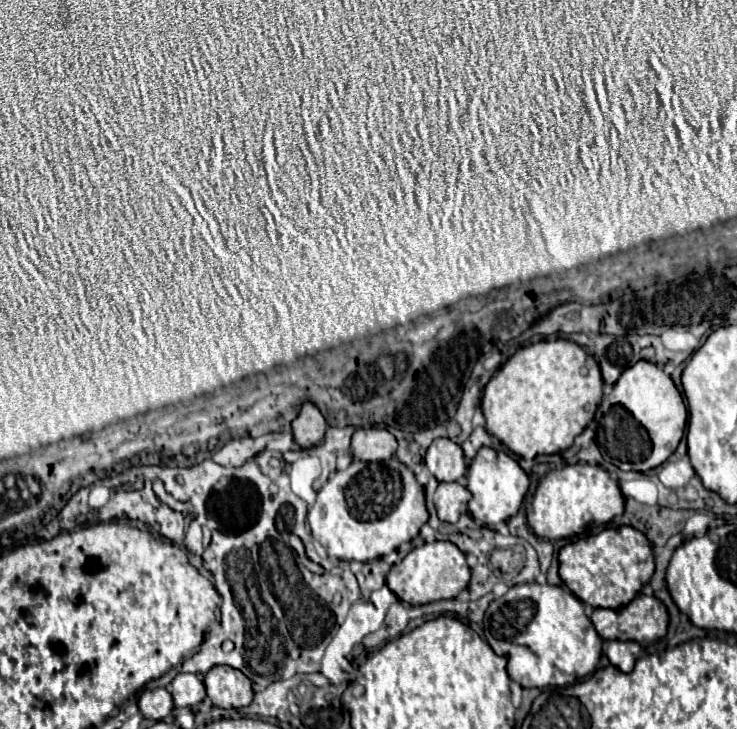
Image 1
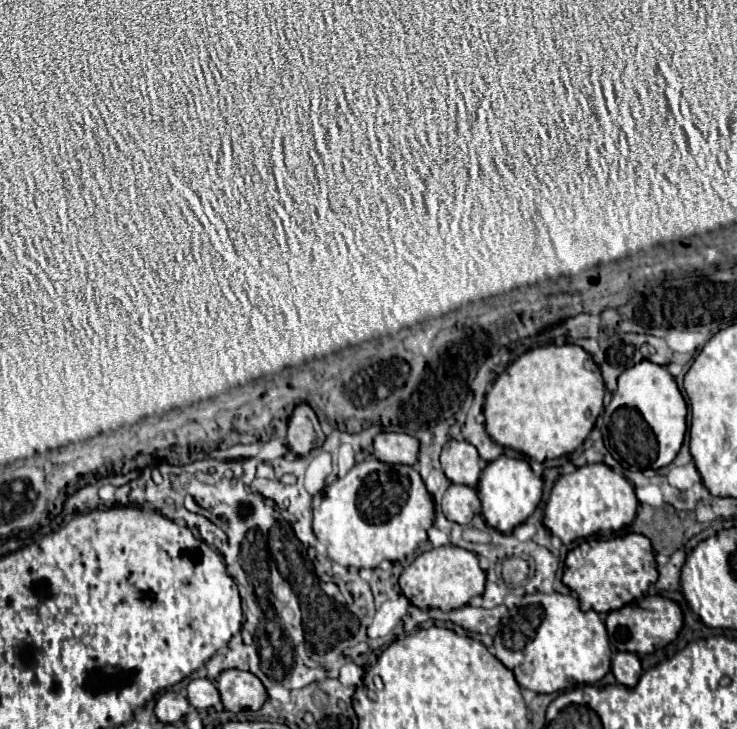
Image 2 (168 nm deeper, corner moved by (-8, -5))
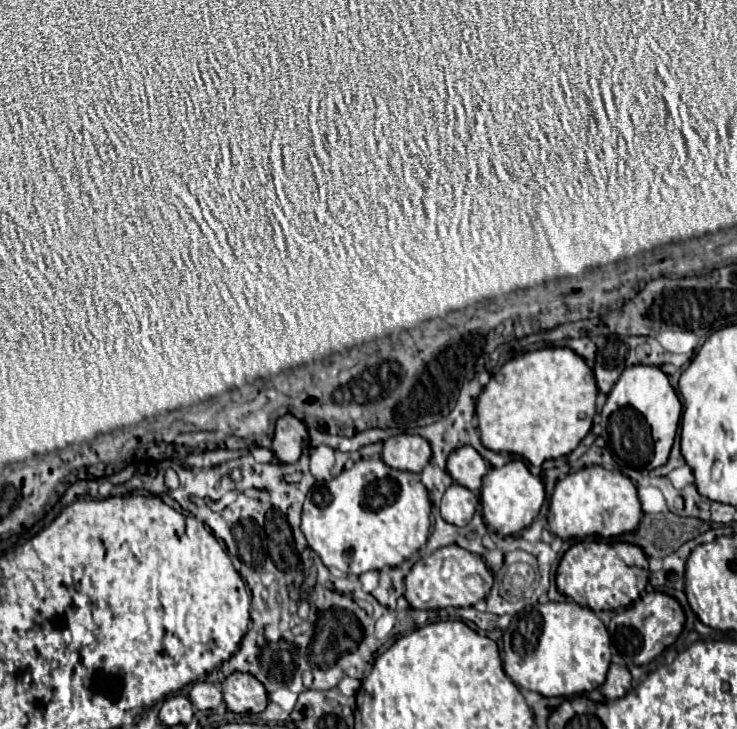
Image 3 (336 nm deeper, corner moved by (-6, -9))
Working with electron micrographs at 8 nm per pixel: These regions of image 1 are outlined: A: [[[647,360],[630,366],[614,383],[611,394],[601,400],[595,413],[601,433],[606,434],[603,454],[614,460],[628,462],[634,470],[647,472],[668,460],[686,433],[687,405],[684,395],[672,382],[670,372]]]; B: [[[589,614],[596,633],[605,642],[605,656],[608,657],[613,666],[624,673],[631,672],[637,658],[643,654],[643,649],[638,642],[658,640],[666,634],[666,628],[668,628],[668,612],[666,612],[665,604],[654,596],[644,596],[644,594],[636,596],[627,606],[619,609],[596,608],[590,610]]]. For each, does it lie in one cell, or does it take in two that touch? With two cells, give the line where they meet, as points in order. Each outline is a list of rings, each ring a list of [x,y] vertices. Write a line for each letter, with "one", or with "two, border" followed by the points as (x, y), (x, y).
A: one
B: two, border (637, 642), (632, 639), (613, 639), (605, 643)

